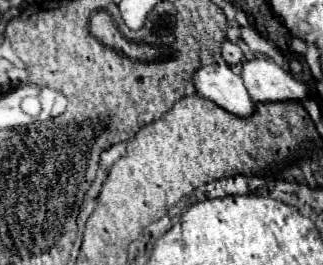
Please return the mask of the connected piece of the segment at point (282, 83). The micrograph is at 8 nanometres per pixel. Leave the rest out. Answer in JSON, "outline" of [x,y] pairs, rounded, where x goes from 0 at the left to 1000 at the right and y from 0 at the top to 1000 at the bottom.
{"outline":[[[833,219],[759,226],[746,294],[783,385],[938,377],[950,362],[950,325]]]}

